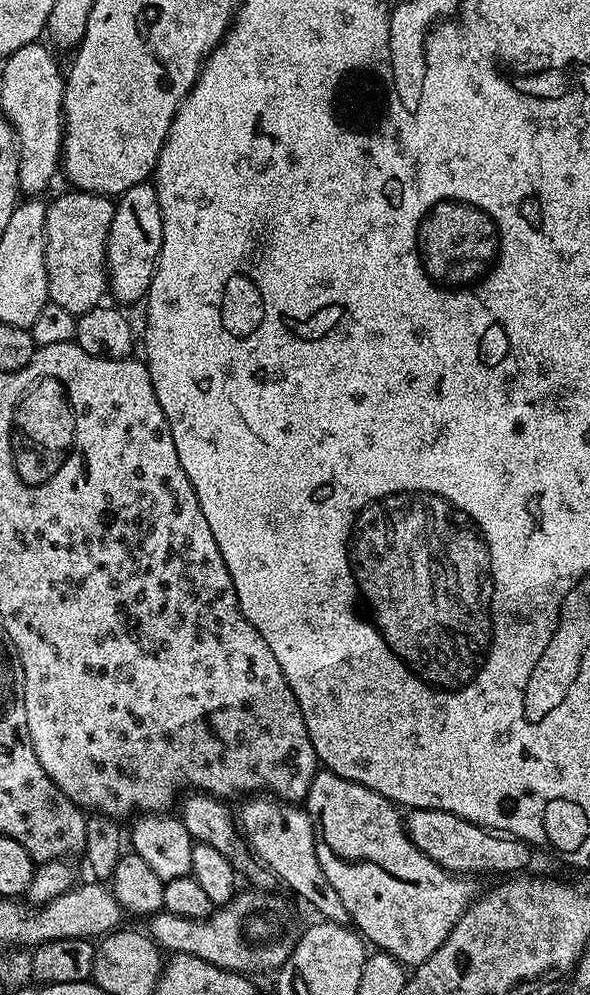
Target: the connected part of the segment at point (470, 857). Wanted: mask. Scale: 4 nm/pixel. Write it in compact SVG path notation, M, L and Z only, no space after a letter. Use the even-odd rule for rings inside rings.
M414 808L407 813L406 831L408 840L426 854L438 866L447 872L476 878L479 872L498 872L502 878L520 874L532 860L533 845L514 836L506 836L493 832L466 818L458 818L458 814L450 814L446 810L433 808Z

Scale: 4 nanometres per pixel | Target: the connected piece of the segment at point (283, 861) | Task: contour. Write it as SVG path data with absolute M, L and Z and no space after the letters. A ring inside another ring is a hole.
M256 794L244 802L240 816L238 812L238 827L252 855L294 895L301 896L310 907L317 908L325 921L348 924L348 911L346 906L342 906L342 898L338 898L334 886L330 886L326 874L322 874L322 868L318 866L316 837L307 811L271 794Z

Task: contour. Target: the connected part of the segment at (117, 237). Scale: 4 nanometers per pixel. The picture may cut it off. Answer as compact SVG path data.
M145 182L130 186L115 201L112 221L108 226L108 241L104 246L104 263L108 277L107 291L120 306L143 301L156 269L156 255L160 253L162 240L162 220L160 207L156 202L156 190L151 183Z

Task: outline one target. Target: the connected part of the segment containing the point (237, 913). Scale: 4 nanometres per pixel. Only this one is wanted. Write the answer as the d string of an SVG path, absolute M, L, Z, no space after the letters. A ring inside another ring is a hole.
M272 890L237 891L232 899L219 905L203 920L182 918L173 912L159 911L151 917L150 935L161 949L175 954L194 954L228 972L275 973L290 958L296 945L298 927L292 908Z

